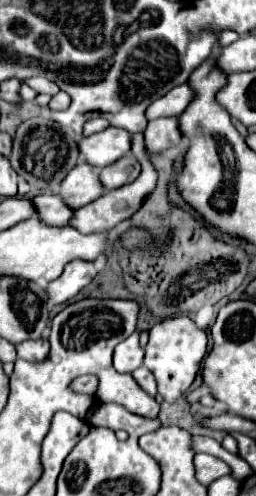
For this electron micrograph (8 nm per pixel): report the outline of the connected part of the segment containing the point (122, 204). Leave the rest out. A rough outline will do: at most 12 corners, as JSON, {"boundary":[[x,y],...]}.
{"boundary":[[143,133],[131,151],[142,172],[104,192],[68,222],[82,234],[108,232],[140,208],[156,186]]}

